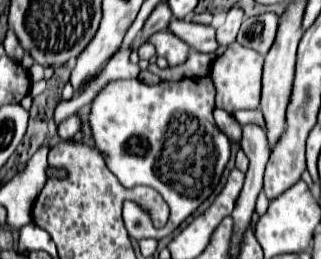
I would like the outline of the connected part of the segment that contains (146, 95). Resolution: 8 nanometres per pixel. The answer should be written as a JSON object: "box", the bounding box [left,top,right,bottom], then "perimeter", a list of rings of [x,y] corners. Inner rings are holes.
{"box":[89,74,231,240],"perimeter":[[[211,74],[155,86],[147,86],[137,78],[117,80],[107,84],[93,100],[89,124],[107,168],[125,188],[151,186],[171,206],[171,220],[163,228],[127,228],[131,238],[161,240],[169,236],[213,192],[231,154],[231,142],[215,126],[213,108],[215,84]]]}

